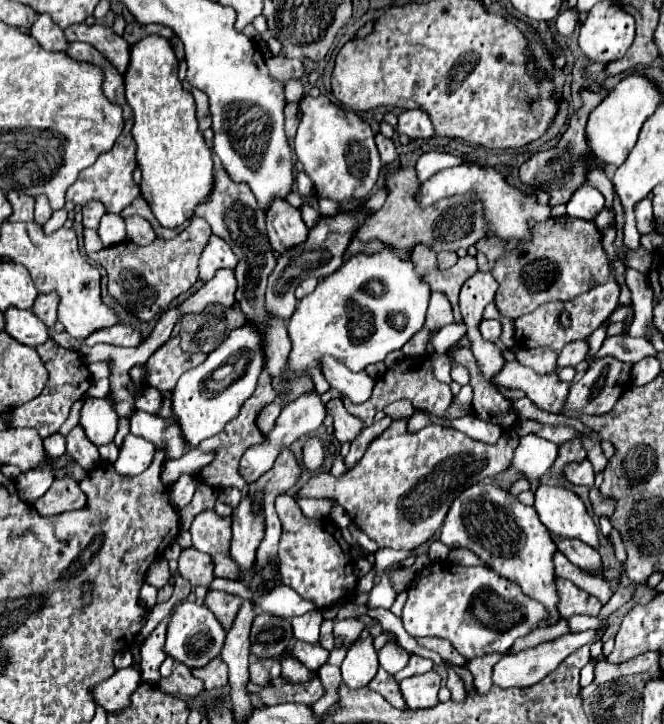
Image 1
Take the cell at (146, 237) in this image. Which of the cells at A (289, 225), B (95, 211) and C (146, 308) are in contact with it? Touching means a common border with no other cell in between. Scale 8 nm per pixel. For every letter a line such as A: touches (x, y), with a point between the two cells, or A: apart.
A: apart
B: apart
C: touches (140, 244)

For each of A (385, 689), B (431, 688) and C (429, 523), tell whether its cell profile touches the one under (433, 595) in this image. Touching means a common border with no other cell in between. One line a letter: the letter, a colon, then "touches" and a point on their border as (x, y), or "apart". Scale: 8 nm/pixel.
A: apart
B: apart
C: apart

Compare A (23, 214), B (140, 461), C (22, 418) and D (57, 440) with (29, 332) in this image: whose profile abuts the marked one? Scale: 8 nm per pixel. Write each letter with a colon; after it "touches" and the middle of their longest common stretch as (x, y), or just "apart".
A: apart
B: apart
C: touches (42, 342)
D: apart

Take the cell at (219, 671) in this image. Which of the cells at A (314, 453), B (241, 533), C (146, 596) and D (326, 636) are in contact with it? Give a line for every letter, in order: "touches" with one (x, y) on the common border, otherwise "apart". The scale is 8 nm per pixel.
A: apart
B: apart
C: apart
D: apart

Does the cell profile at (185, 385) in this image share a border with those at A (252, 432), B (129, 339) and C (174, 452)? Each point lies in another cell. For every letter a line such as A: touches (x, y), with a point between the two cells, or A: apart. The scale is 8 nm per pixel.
A: touches (237, 414)
B: apart
C: touches (181, 431)

